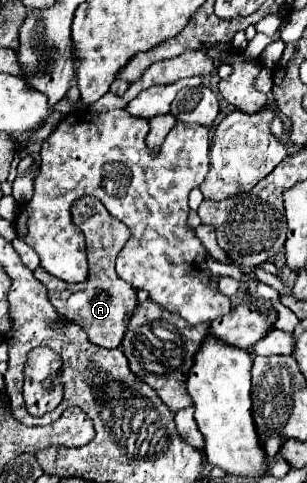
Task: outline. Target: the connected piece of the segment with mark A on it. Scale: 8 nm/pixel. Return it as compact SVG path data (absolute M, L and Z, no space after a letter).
M82 198L72 206L72 220L84 232L88 248L88 278L80 284L66 284L60 278L54 278L42 268L34 270L34 276L46 286L50 302L54 308L68 320L78 322L86 332L90 342L102 348L118 348L122 334L126 330L126 318L134 312L136 290L118 278L114 270L114 258L128 238L128 230L122 222L112 218L96 198Z

